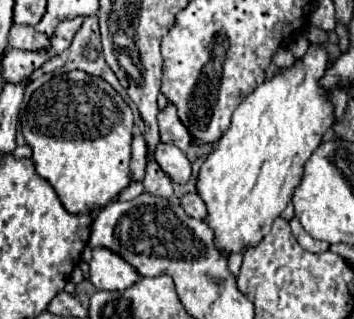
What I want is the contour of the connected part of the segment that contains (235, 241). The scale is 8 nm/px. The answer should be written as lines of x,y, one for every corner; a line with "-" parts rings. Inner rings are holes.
309,46
303,60
263,82
239,104
229,130
205,158
197,176
197,194
207,206
205,224
213,228
217,250
227,256
259,244
275,218
291,202
303,168
323,134
333,126
333,108
319,78
327,68
327,52

